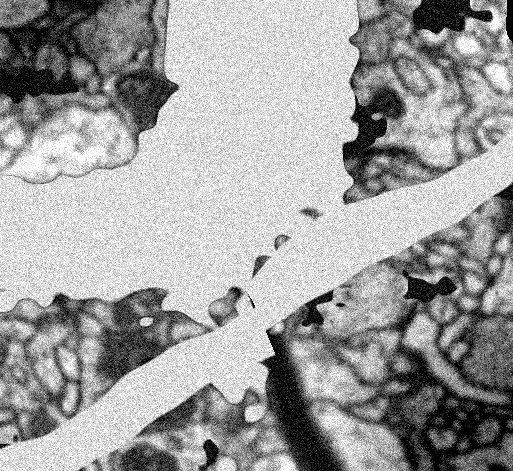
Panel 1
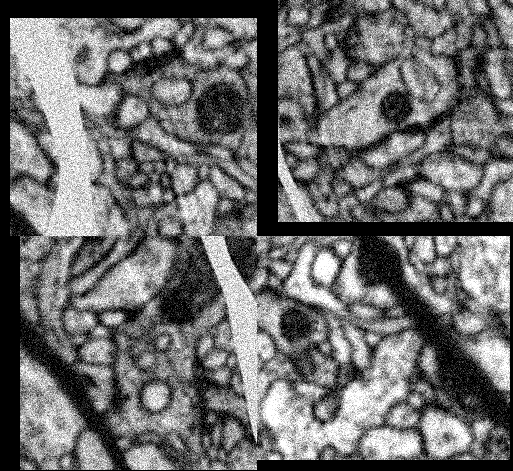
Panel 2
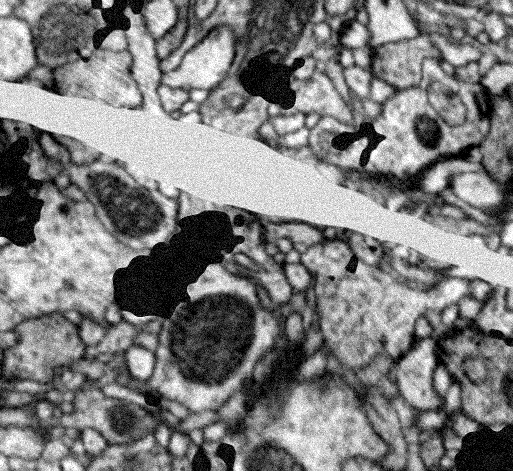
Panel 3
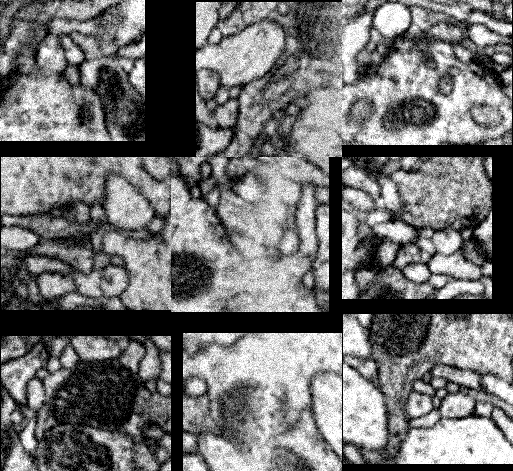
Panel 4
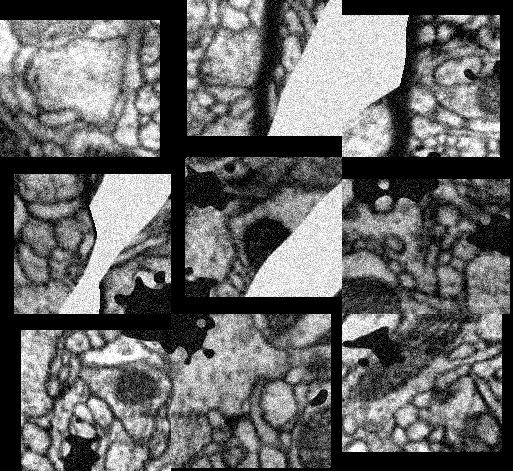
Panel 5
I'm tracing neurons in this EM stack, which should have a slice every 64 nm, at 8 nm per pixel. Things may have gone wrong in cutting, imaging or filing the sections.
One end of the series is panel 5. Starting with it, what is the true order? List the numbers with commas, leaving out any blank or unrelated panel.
5, 2, 3, 1, 4

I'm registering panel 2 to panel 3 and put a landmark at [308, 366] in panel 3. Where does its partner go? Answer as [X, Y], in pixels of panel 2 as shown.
[451, 315]

